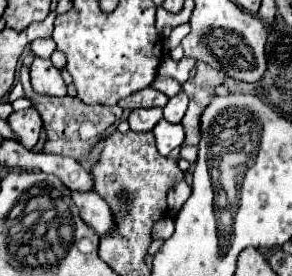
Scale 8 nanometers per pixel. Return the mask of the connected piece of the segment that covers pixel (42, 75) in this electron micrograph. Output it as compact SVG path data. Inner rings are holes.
M35 57L35 61L31 63L31 83L33 91L39 95L53 95L53 97L67 95L67 85L61 77L61 71L53 67L51 59Z

